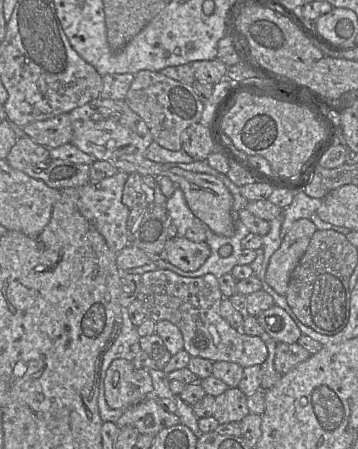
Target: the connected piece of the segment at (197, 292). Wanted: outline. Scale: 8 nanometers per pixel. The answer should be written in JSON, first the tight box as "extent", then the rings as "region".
{"extent":[136,269,267,368],"region":[[[157,269],[141,275],[136,298],[143,306],[146,318],[154,322],[167,320],[182,333],[184,350],[191,357],[212,362],[234,362],[242,368],[261,365],[267,358],[267,347],[257,336],[250,336],[233,328],[220,313],[223,299],[218,278],[213,274],[185,277],[167,269]]]}

